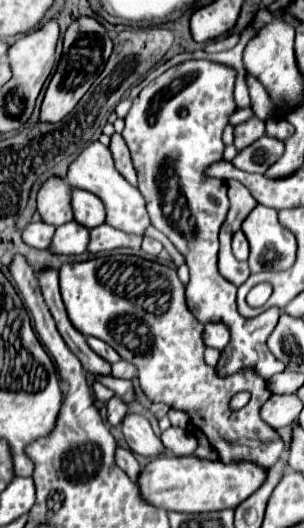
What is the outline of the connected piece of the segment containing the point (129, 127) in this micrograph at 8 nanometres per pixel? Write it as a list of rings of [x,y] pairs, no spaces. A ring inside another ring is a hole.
[[[191,59],[167,69],[133,99],[133,107],[125,117],[123,139],[131,151],[139,177],[137,189],[147,201],[153,227],[169,237],[189,265],[191,279],[185,291],[189,309],[199,321],[207,323],[207,319],[217,319],[229,325],[231,341],[221,351],[217,373],[231,375],[245,367],[255,367],[257,373],[268,380],[285,369],[285,364],[269,353],[265,345],[281,311],[273,307],[253,319],[245,319],[237,313],[237,287],[217,271],[217,235],[229,211],[227,183],[205,173],[211,163],[223,159],[223,131],[229,117],[237,111],[233,101],[235,77],[237,71],[233,67],[207,59]],[[161,99],[167,101],[161,105]],[[175,189],[183,197],[179,205],[173,203]]]

